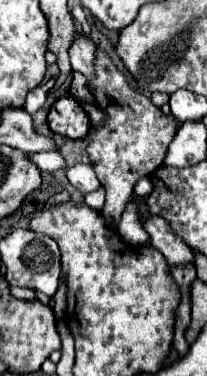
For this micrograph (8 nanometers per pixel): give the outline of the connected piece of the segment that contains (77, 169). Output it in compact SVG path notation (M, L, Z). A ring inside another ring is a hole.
M76 164L70 170L66 170L66 176L68 176L70 184L82 194L94 192L100 188L100 182L98 182L94 170L90 170L90 164Z

